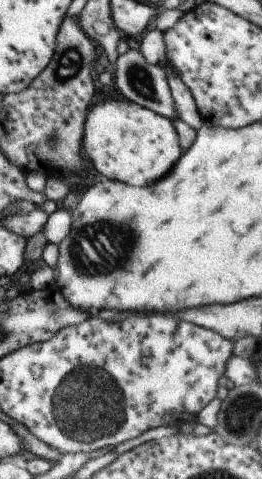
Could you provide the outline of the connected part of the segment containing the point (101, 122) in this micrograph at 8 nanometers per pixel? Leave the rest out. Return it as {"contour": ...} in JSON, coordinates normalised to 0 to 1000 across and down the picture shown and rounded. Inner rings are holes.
{"contour":[[[389,209],[324,236],[313,313],[359,355],[431,378],[557,388],[634,367],[695,322],[660,257],[496,211]]]}

